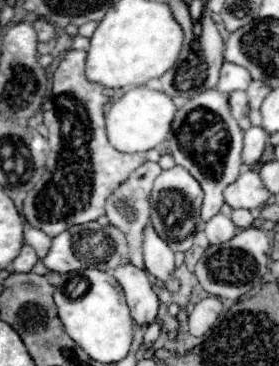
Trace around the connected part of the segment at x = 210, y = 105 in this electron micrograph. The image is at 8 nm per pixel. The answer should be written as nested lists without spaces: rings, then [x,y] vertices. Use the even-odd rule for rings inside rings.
[[[207,89],[197,97],[189,99],[181,109],[177,109],[171,133],[169,133],[169,151],[177,165],[185,167],[203,187],[205,199],[201,207],[201,219],[207,221],[219,213],[223,207],[223,191],[227,185],[235,183],[241,169],[241,149],[243,149],[243,129],[231,115],[229,93],[219,89]]]

